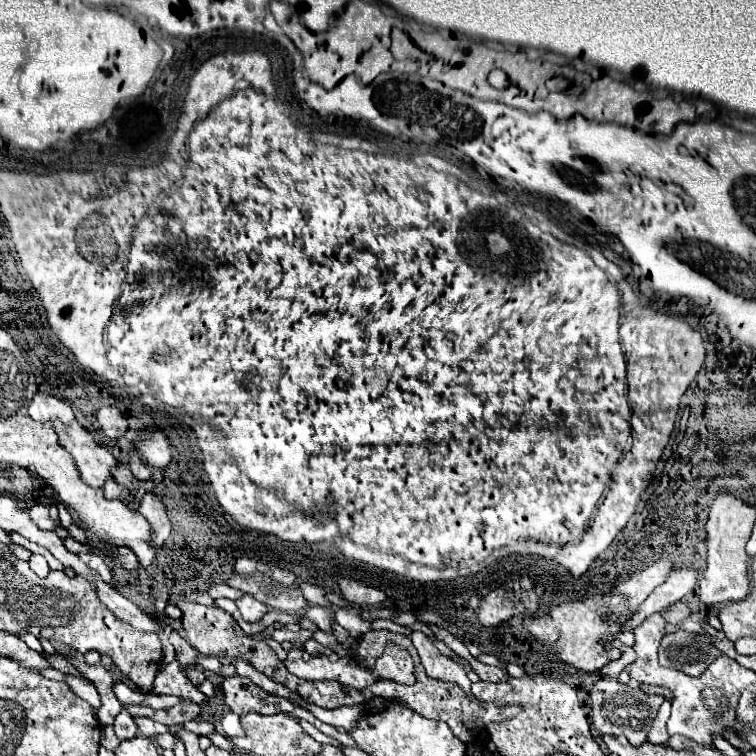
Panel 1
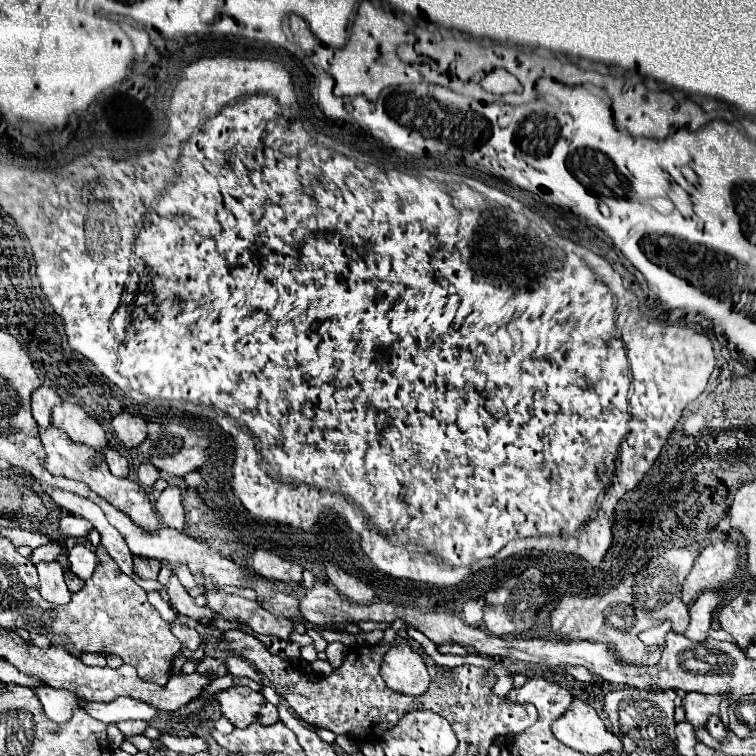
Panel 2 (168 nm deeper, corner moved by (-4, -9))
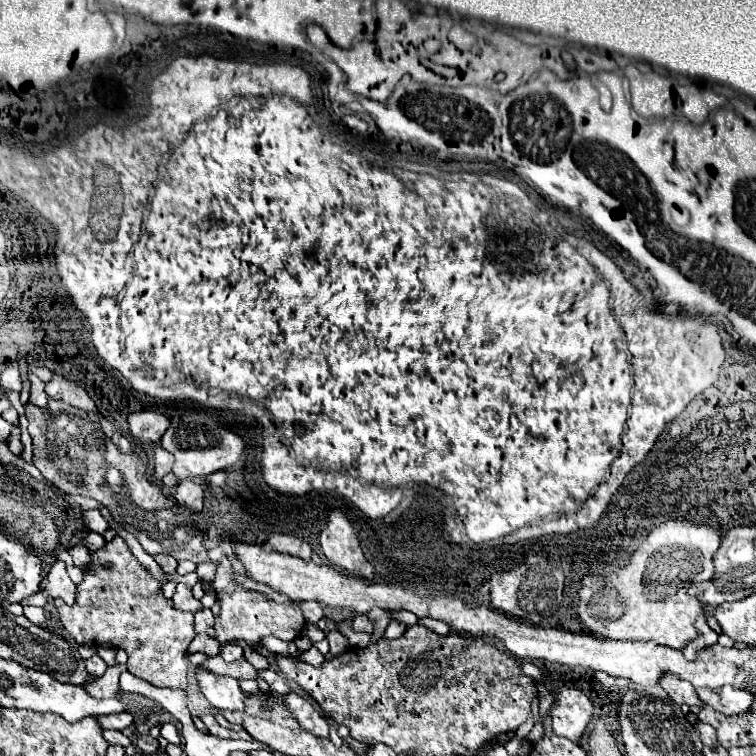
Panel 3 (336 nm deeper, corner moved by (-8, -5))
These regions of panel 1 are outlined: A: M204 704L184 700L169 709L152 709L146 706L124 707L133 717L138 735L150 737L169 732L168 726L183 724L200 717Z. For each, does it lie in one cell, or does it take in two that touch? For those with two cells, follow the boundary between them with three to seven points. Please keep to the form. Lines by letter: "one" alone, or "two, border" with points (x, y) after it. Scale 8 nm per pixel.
A: two, border (133, 717), (141, 715), (150, 717), (167, 726)

